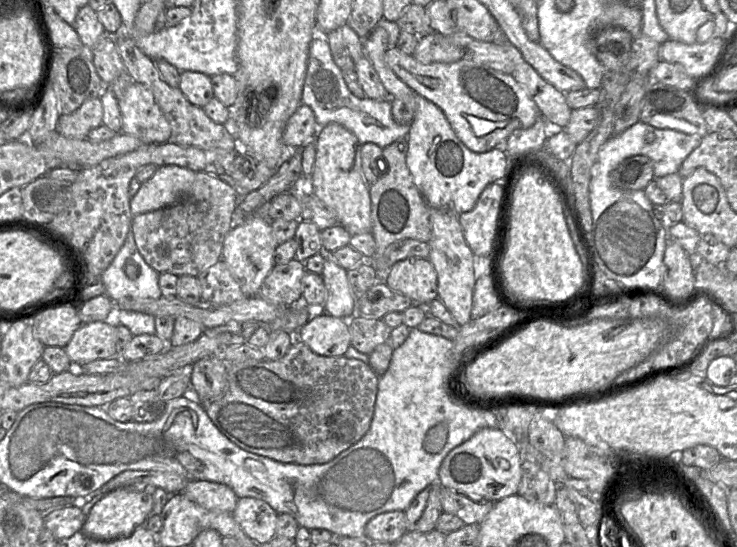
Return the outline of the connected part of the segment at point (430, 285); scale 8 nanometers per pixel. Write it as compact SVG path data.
M406 258L396 262L385 276L385 282L394 291L410 298L414 305L427 306L438 298L437 274L428 258Z

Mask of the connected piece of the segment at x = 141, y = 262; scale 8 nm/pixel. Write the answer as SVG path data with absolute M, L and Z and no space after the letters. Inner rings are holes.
M132 223L123 246L102 273L105 294L113 301L124 299L158 299L162 296L159 273L140 254Z

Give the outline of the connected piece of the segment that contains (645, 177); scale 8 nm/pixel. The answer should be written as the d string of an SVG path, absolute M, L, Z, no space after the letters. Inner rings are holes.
M644 155L624 159L611 173L611 183L620 190L644 190L653 179L653 161Z

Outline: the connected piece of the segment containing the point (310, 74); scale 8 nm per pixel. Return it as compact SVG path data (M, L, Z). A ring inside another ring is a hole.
M327 38L311 41L301 102L313 110L319 128L331 122L338 123L352 132L360 144L370 142L383 149L397 140L405 139L410 130L410 124L401 125L394 121L390 98L360 99L351 93L341 69L334 62Z

